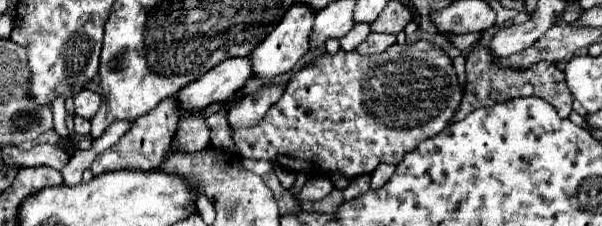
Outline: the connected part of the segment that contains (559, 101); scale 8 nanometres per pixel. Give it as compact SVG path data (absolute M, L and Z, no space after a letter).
M475 47L469 55L467 55L467 91L463 95L463 101L459 105L459 109L455 111L455 117L451 119L451 123L461 121L465 115L469 115L473 109L477 107L491 107L495 103L503 103L507 99L515 99L515 97L541 97L543 101L551 103L559 117L569 117L569 113L573 111L571 103L573 103L573 95L567 89L565 83L565 75L563 71L559 71L553 63L541 61L537 65L533 65L531 69L525 71L517 71L517 69L499 69L495 67L495 63L491 61L489 51Z

